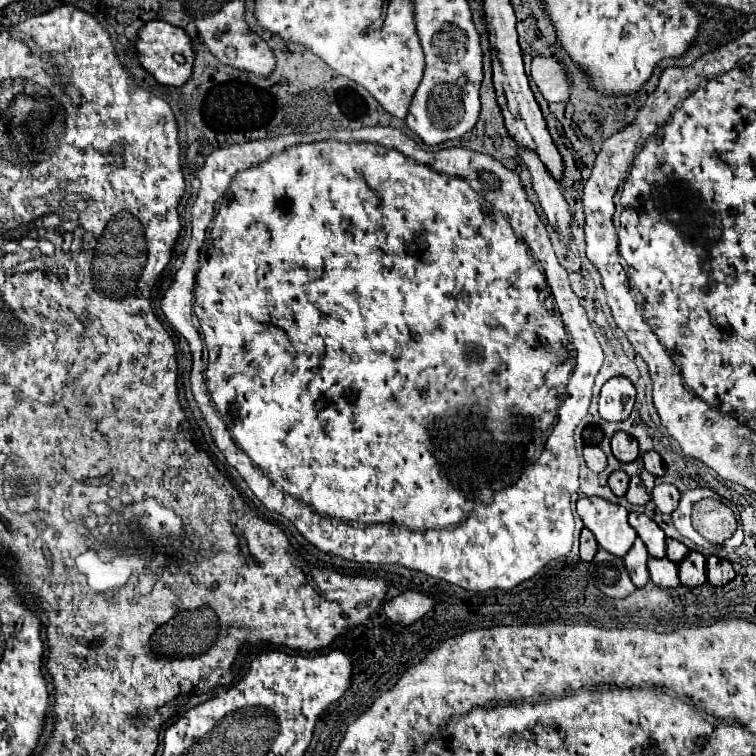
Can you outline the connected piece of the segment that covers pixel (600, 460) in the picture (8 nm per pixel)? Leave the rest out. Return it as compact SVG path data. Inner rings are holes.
M586 446L584 462L592 472L602 472L606 468L606 454L598 446Z

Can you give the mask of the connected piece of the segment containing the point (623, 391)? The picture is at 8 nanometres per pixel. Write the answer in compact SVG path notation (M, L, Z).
M624 376L610 378L600 390L600 416L608 422L622 422L630 416L636 400L634 384Z

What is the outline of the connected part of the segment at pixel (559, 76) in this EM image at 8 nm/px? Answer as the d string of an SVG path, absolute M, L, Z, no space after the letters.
M536 56L530 66L532 80L548 102L566 102L570 98L568 78L554 58Z

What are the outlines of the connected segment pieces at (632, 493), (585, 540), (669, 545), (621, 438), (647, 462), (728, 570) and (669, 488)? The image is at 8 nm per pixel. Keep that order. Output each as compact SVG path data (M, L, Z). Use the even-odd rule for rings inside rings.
M638 476L630 478L630 486L628 486L628 492L626 492L626 498L632 504L646 504L650 500L650 494L646 492L646 488L644 488L644 484L642 484L642 480Z
M584 528L580 534L580 558L590 562L594 558L596 550L598 550L598 542L596 542L594 534L588 528Z
M666 538L666 558L670 558L672 562L676 562L676 564L682 562L688 552L690 552L690 550L688 550L682 542L672 540L672 538Z
M616 432L612 436L612 454L620 462L634 462L640 456L638 442L630 434L626 434L626 432Z
M646 452L646 454L642 454L642 460L644 460L644 468L650 472L650 474L654 474L654 476L664 476L664 462L662 462L662 458L660 458L660 454L658 452Z
M710 556L706 560L706 576L708 576L708 582L714 584L714 586L724 586L728 584L730 580L734 580L734 568L728 560L722 560L718 556Z
M658 484L652 490L652 500L656 502L656 506L660 508L660 512L664 514L672 514L678 508L680 502L680 492L676 486L672 484Z

